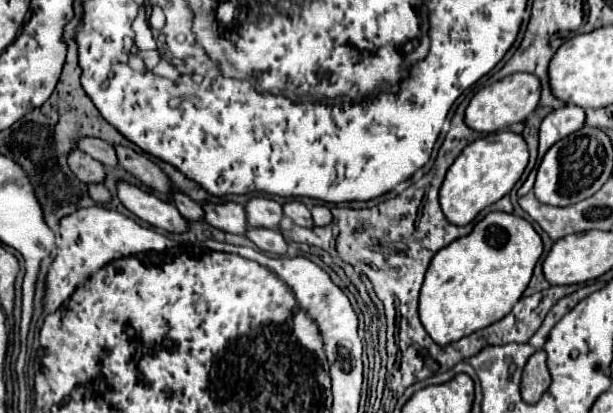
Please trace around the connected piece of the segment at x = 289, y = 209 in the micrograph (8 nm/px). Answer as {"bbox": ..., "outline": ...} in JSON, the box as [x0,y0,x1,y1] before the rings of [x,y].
{"bbox":[283,202,315,228],"outline":[[[289,202],[289,204],[285,204],[285,206],[283,206],[283,212],[285,212],[285,216],[291,218],[297,226],[303,226],[303,228],[315,226],[315,224],[311,222],[311,212],[309,212],[309,208],[307,208],[305,204],[301,204],[301,202]]]}

